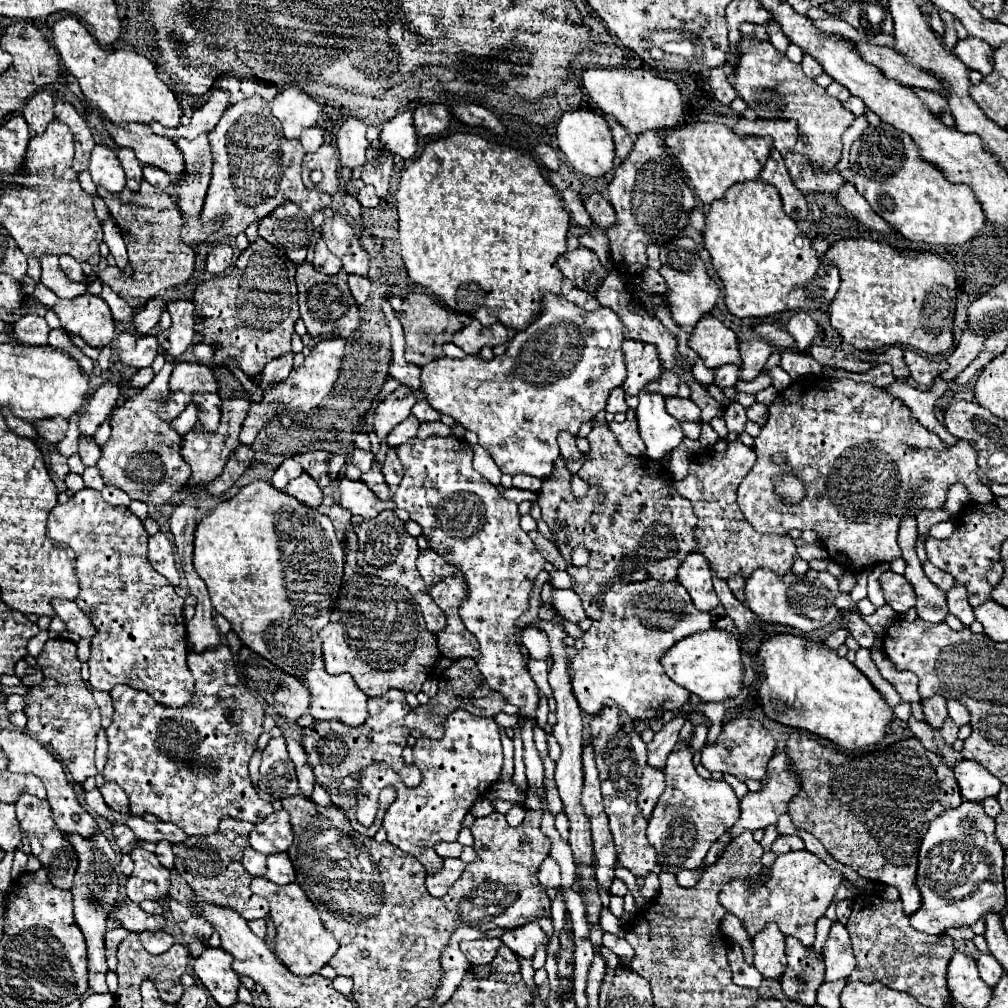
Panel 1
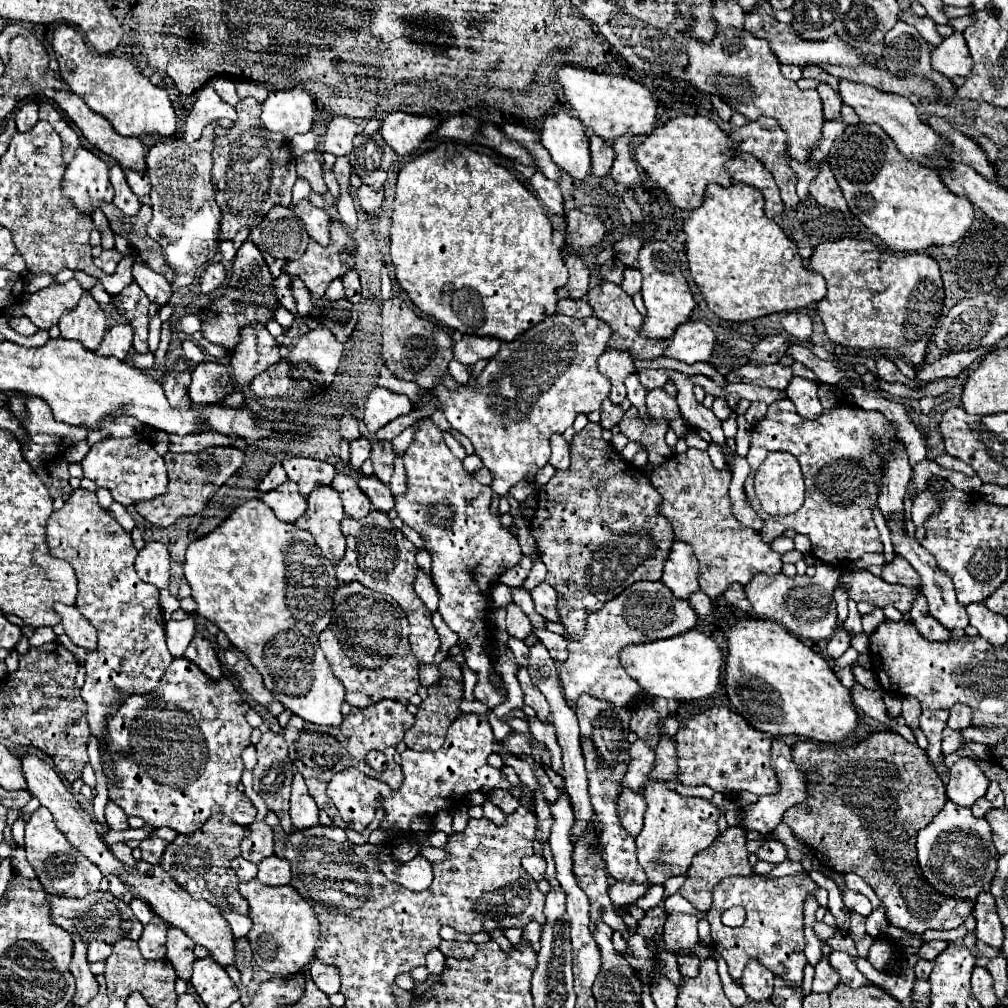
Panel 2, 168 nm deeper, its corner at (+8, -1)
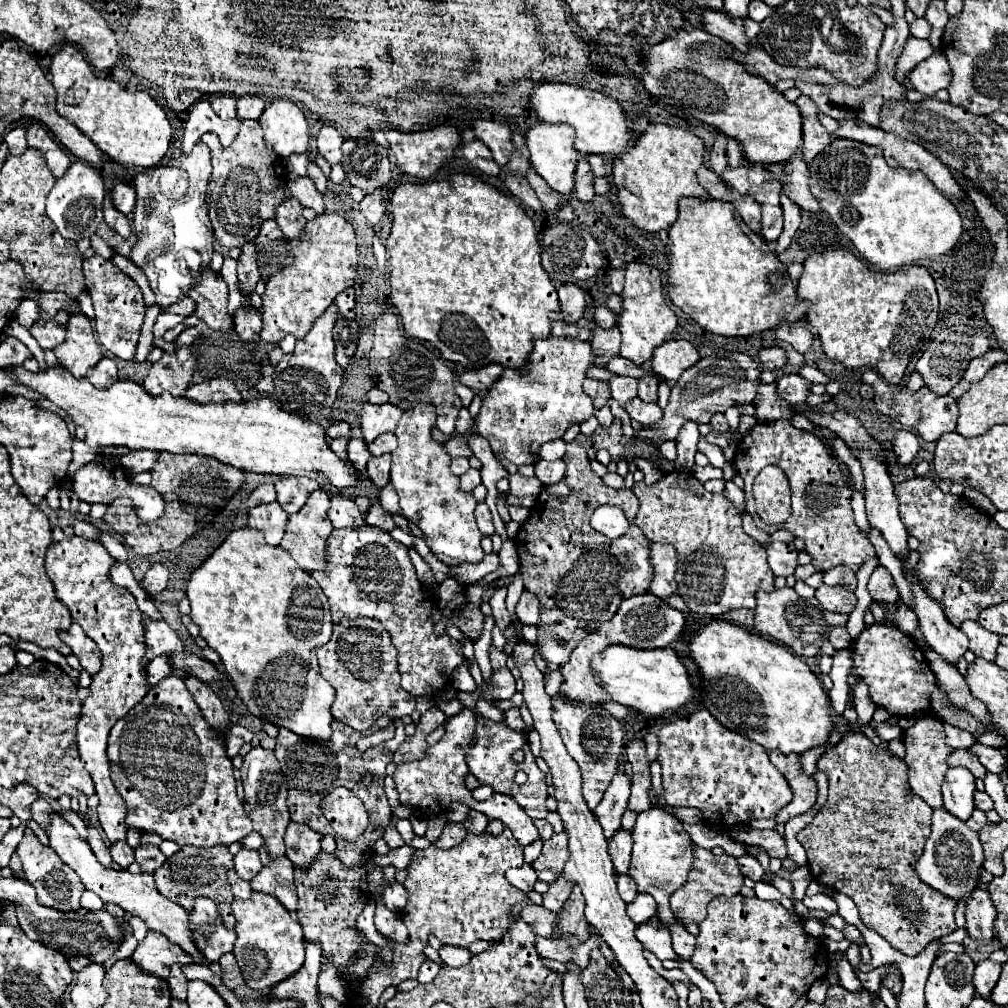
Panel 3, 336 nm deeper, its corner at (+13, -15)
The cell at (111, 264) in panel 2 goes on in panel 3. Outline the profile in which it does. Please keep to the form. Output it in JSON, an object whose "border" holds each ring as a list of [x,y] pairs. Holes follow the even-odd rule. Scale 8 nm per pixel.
{"border":[[[93,255],[83,261],[83,273],[85,273],[87,291],[89,291],[89,295],[93,299],[93,307],[95,307],[97,341],[105,349],[109,349],[115,357],[133,359],[135,349],[137,349],[139,331],[143,325],[143,317],[145,317],[145,303],[143,303],[141,289],[129,275],[125,275],[109,259],[103,259],[99,255]]]}

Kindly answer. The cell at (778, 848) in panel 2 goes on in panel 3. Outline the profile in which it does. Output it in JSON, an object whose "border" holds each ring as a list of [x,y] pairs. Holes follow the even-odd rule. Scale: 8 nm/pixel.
{"border":[[[743,855],[739,857],[739,865],[741,865],[741,873],[745,877],[751,877],[753,881],[761,881],[761,877],[765,875],[765,869],[761,867],[761,863],[757,861],[757,857],[753,855]]]}

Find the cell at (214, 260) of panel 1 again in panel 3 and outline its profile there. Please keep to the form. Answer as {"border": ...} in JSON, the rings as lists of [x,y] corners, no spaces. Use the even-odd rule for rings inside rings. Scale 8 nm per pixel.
{"border":[[[211,269],[203,271],[201,281],[195,287],[191,287],[187,295],[197,305],[195,315],[201,321],[205,321],[211,329],[219,331],[233,327],[233,319],[227,313],[227,285],[219,273]]]}

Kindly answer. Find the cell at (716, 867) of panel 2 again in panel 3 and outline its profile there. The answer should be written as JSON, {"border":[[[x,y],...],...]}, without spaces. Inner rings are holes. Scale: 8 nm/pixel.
{"border":[[[695,847],[695,861],[693,861],[693,869],[687,877],[687,883],[683,887],[679,887],[673,895],[671,895],[671,911],[677,915],[677,919],[683,925],[689,923],[701,923],[707,915],[707,903],[717,897],[717,895],[737,895],[739,889],[743,887],[743,875],[739,871],[739,863],[735,857],[731,855],[713,855],[713,851]]]}

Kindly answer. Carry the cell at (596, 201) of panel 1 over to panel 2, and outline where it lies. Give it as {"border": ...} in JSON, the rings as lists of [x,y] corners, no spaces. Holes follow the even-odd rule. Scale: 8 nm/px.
{"border":[[[578,209],[566,213],[566,243],[572,249],[594,247],[602,241],[606,229],[596,215],[586,215]]]}

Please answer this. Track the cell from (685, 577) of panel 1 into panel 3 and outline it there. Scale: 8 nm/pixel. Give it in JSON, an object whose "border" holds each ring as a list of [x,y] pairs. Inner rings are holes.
{"border":[[[651,543],[651,563],[655,567],[655,577],[651,581],[649,591],[663,601],[667,601],[673,593],[677,593],[677,583],[675,583],[677,559],[679,559],[677,551],[671,545]]]}

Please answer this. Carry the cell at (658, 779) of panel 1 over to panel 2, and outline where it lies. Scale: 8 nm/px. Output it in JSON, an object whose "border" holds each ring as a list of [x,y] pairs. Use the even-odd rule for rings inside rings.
{"border":[[[622,793],[616,803],[616,811],[620,817],[622,827],[636,837],[642,831],[642,819],[644,819],[644,797],[638,793]]]}

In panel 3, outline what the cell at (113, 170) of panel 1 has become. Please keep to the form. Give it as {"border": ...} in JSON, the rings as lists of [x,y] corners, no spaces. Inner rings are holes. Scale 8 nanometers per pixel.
{"border":[[[75,161],[63,177],[55,181],[55,187],[47,195],[47,217],[55,223],[59,233],[67,239],[79,241],[89,239],[95,235],[97,225],[103,221],[103,197],[105,197],[105,185],[99,175],[99,171],[83,161]]]}

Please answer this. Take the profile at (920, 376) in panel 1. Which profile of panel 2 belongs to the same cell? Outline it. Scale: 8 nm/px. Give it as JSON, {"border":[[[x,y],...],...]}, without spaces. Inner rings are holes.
{"border":[[[980,347],[966,353],[948,353],[936,361],[933,365],[925,365],[918,373],[920,381],[934,381],[941,377],[958,377],[960,373],[968,371],[972,363],[980,357],[984,357],[990,351],[990,347]]]}

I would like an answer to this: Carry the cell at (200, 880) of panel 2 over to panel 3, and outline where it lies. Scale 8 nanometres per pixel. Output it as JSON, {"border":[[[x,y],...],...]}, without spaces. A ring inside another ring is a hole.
{"border":[[[215,845],[215,847],[183,847],[179,849],[175,855],[171,855],[163,867],[159,867],[153,877],[155,877],[155,885],[159,887],[159,891],[169,897],[171,901],[179,903],[181,907],[185,907],[187,911],[191,911],[193,903],[197,897],[209,897],[217,903],[219,907],[219,915],[223,919],[223,925],[227,929],[235,927],[235,917],[231,915],[231,899],[223,899],[219,897],[219,893],[231,893],[229,883],[225,879],[227,869],[233,869],[233,855],[229,853],[227,845]]]}

